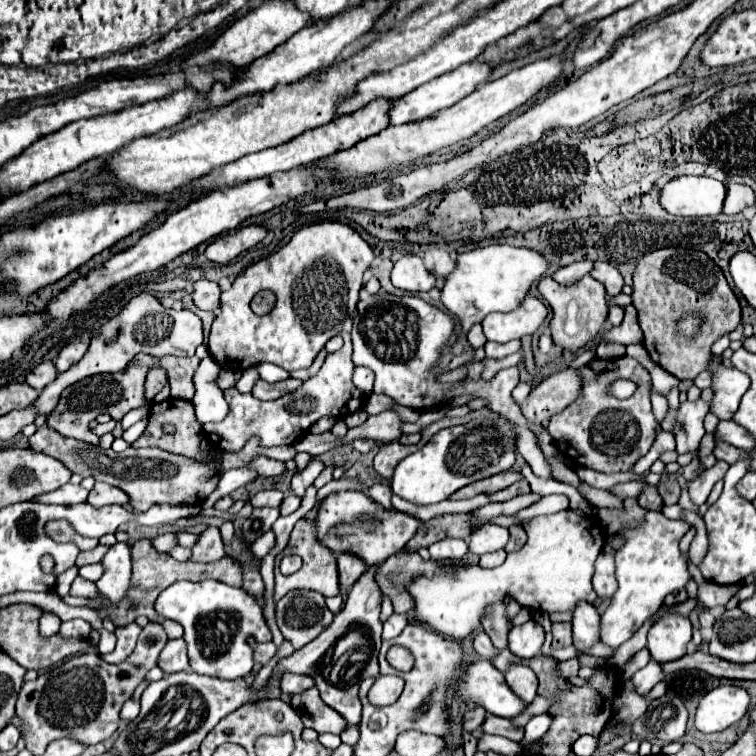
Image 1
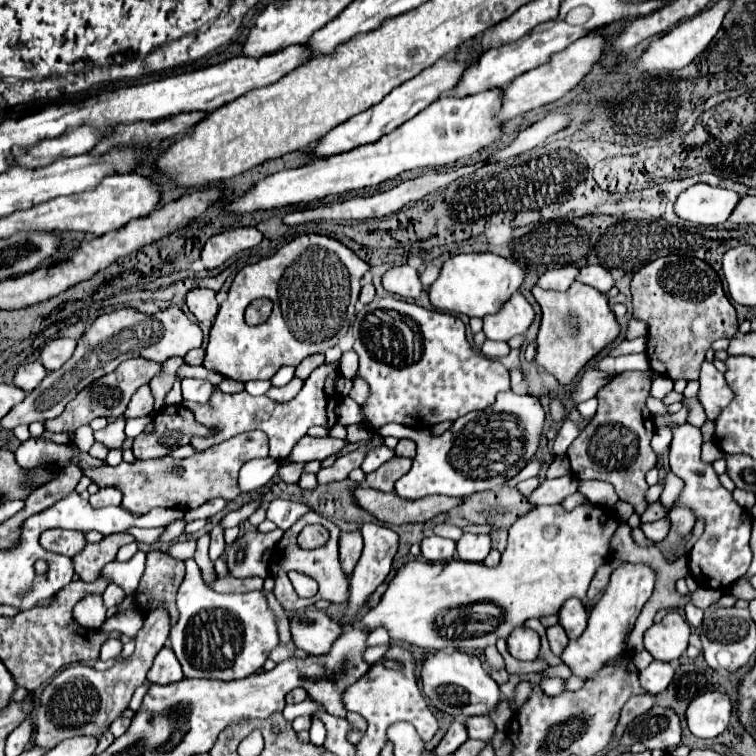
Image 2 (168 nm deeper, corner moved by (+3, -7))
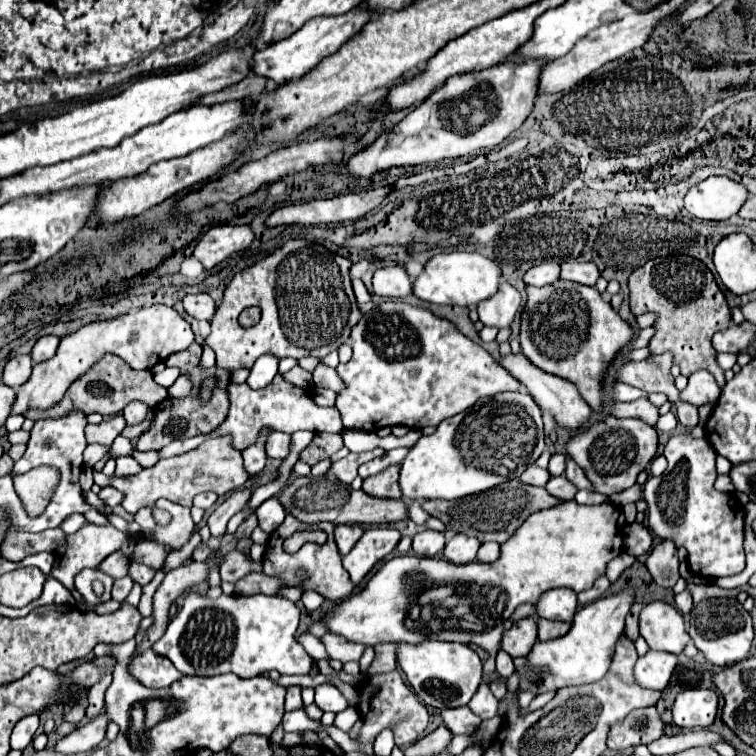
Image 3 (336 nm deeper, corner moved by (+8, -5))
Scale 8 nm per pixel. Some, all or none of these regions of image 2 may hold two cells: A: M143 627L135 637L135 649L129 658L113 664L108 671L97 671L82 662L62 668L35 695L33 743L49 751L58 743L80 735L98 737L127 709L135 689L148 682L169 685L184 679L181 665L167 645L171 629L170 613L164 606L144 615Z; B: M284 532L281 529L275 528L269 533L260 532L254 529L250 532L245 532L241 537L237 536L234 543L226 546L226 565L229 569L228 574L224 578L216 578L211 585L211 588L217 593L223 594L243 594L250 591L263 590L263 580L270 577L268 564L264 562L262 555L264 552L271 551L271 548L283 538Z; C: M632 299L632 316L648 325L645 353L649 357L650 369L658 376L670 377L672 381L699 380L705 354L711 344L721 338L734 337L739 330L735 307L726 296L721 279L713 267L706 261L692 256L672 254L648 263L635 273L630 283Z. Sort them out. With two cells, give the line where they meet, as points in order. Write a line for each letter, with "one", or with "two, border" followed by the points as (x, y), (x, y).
A: two, border (166, 645), (154, 656), (151, 666), (145, 675), (146, 681)
B: two, border (228, 574), (233, 577), (260, 576), (263, 579)
C: one

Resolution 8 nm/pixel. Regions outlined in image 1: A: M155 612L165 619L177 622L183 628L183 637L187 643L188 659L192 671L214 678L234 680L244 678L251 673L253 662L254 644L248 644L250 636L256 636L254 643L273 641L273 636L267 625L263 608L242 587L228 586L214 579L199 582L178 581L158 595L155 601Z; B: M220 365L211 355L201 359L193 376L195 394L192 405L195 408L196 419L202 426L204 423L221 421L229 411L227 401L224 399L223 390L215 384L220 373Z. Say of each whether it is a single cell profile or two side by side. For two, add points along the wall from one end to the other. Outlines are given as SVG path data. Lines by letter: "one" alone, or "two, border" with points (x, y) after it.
A: one
B: one

